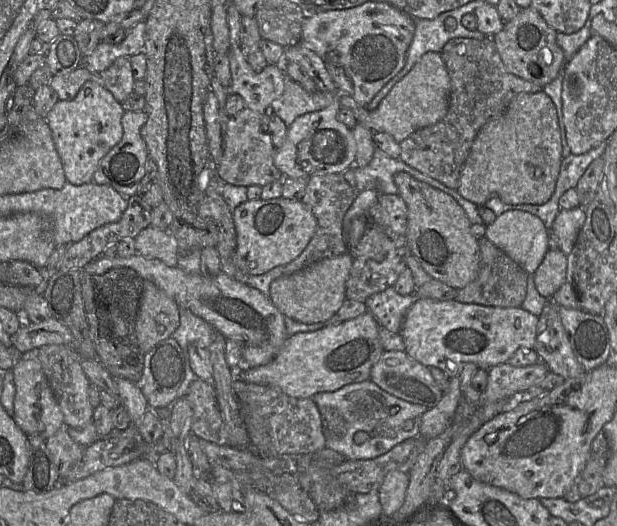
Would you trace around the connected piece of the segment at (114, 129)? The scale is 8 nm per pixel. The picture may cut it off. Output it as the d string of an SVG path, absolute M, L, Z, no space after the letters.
M99 79L85 82L73 100L59 100L47 115L46 122L62 162L66 182L73 185L90 183L101 160L123 136L121 104Z

